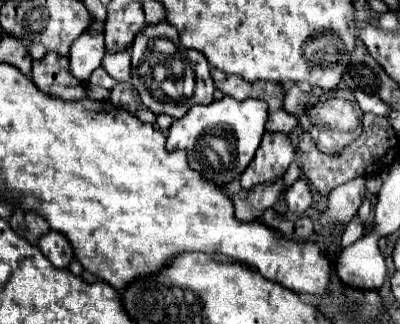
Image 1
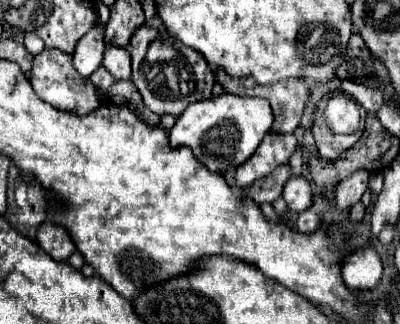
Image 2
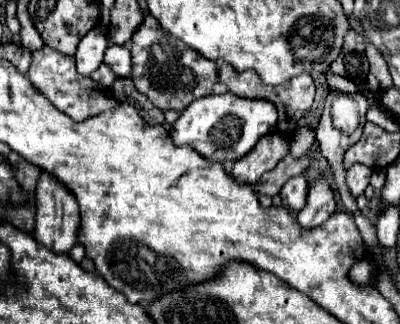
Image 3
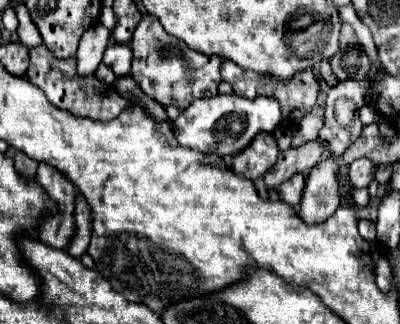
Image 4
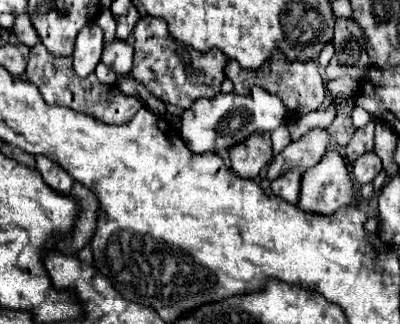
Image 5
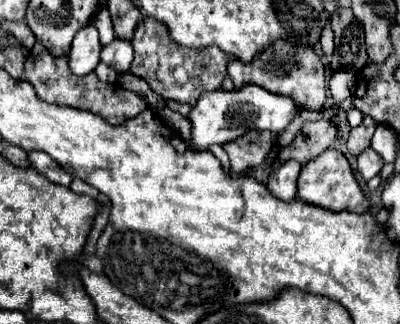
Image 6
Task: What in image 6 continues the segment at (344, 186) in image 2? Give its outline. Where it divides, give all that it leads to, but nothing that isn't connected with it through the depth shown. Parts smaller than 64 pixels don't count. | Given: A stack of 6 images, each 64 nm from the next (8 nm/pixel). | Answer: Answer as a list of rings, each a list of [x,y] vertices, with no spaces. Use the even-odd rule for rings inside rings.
[[[366,148],[360,156],[358,156],[358,172],[360,176],[368,182],[370,178],[374,178],[384,166],[384,160],[372,150],[372,148]]]

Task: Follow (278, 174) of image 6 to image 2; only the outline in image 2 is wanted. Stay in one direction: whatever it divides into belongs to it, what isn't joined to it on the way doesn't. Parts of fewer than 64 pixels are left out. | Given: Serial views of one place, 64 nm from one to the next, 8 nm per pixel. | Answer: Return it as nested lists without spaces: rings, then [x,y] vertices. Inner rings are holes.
[[[290,178],[284,186],[282,198],[288,204],[288,210],[300,214],[308,206],[312,206],[312,188],[306,178]]]

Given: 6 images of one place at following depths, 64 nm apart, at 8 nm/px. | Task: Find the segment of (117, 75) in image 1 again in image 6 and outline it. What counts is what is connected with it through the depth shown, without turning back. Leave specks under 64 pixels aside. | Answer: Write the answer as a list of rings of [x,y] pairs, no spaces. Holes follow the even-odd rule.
[[[114,38],[112,44],[102,48],[102,62],[116,68],[120,74],[130,70],[132,56],[134,56],[134,50],[132,50],[132,44],[128,40]]]

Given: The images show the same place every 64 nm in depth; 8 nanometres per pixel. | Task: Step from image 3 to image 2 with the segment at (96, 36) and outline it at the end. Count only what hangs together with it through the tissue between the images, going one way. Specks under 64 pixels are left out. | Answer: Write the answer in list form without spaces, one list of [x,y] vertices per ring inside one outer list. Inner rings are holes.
[[[98,24],[90,32],[86,32],[72,54],[72,64],[76,72],[84,78],[90,78],[90,74],[102,64],[106,44],[104,44],[104,26]]]

